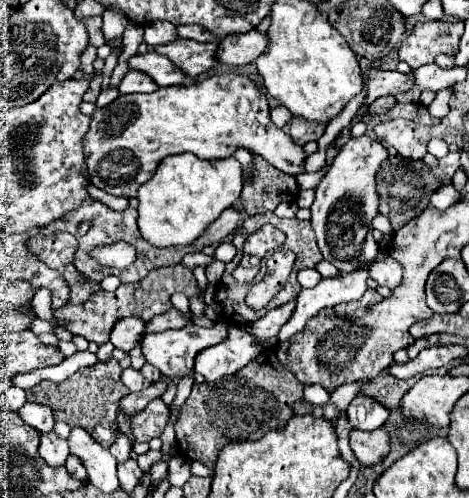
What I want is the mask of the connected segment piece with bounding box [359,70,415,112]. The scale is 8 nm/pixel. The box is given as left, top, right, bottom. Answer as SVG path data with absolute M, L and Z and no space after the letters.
M367 70L363 74L363 84L367 88L367 96L365 96L365 102L361 104L359 112L367 112L367 106L377 100L379 96L385 96L385 94L401 94L401 92L407 92L411 90L415 78L413 74L401 74L397 70L393 72L387 72L387 70Z

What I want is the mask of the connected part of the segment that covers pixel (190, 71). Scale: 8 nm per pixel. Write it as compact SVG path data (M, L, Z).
M179 38L177 42L157 46L155 50L181 68L185 76L197 78L217 62L217 48L219 46L215 42L193 42Z

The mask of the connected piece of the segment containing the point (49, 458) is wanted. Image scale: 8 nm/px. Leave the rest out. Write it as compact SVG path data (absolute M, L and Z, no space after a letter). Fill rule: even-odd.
M49 432L41 436L39 454L47 462L47 466L63 466L69 456L69 444L67 440L61 440L55 432Z

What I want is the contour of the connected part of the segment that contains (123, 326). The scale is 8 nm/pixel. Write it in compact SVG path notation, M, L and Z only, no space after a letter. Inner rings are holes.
M121 318L111 330L111 342L121 350L131 350L141 338L145 322L139 318Z

